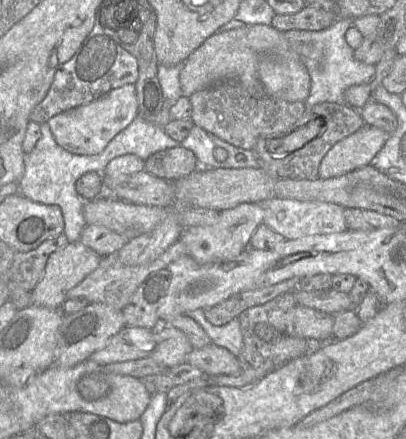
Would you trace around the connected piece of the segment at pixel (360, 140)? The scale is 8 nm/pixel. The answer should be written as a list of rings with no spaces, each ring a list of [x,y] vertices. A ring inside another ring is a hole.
[[[364,125],[357,132],[337,142],[327,152],[319,167],[319,177],[338,177],[371,164],[388,137],[389,133],[386,131]]]

